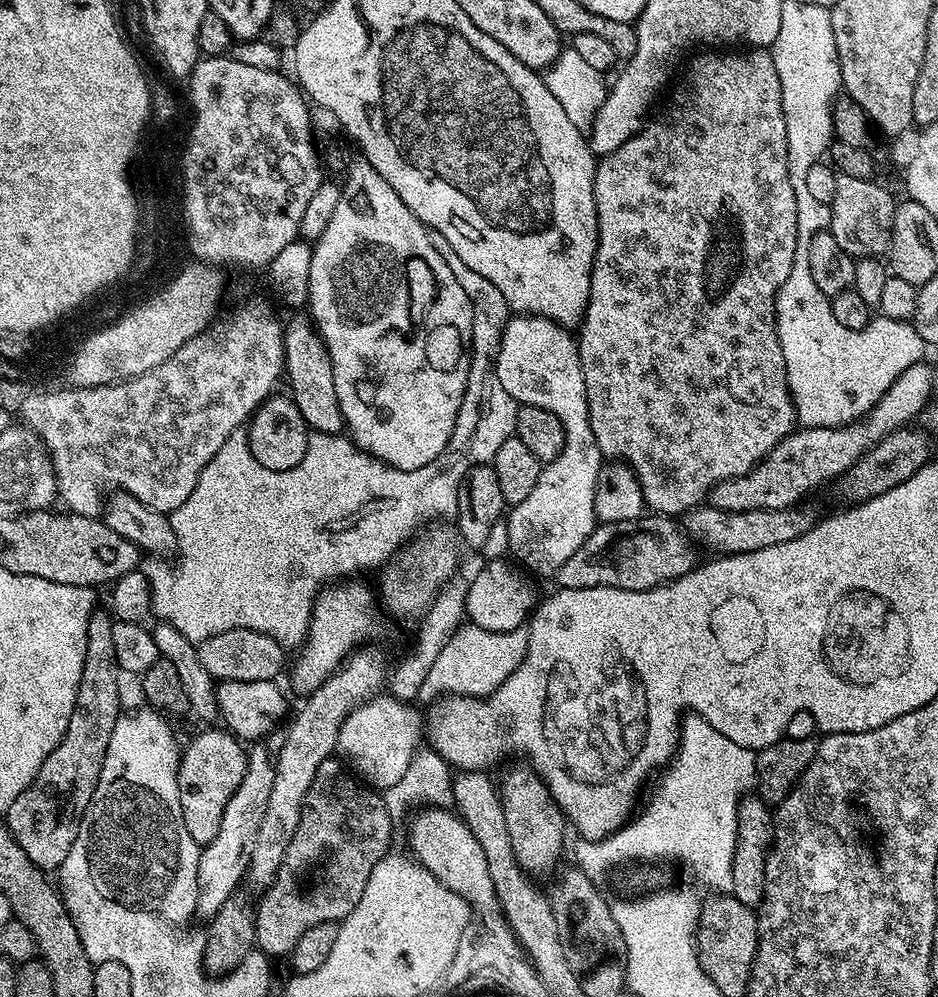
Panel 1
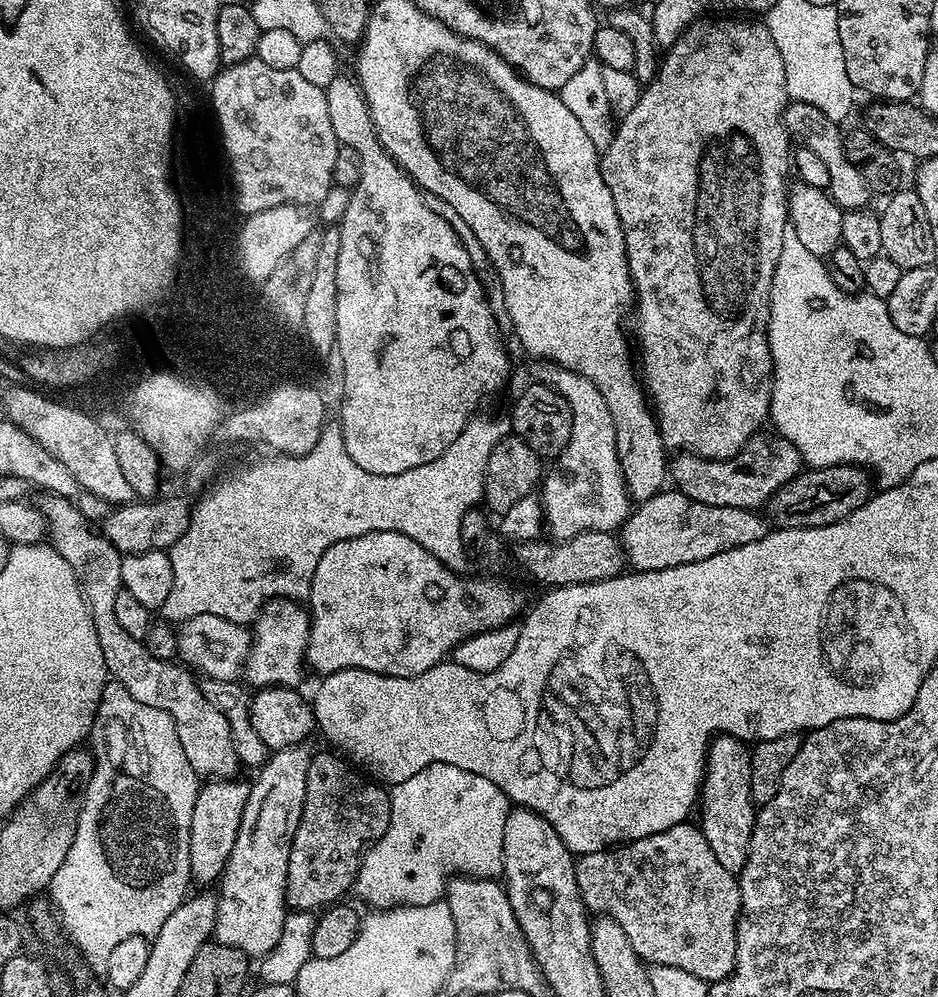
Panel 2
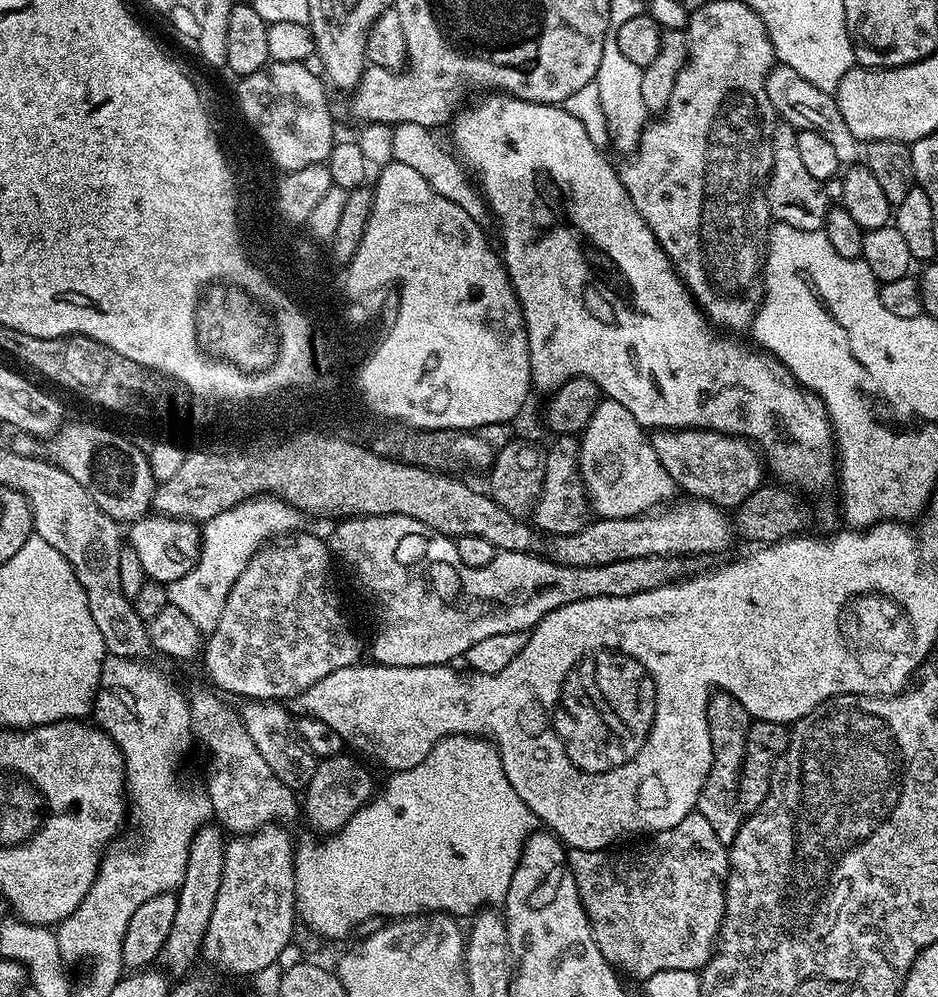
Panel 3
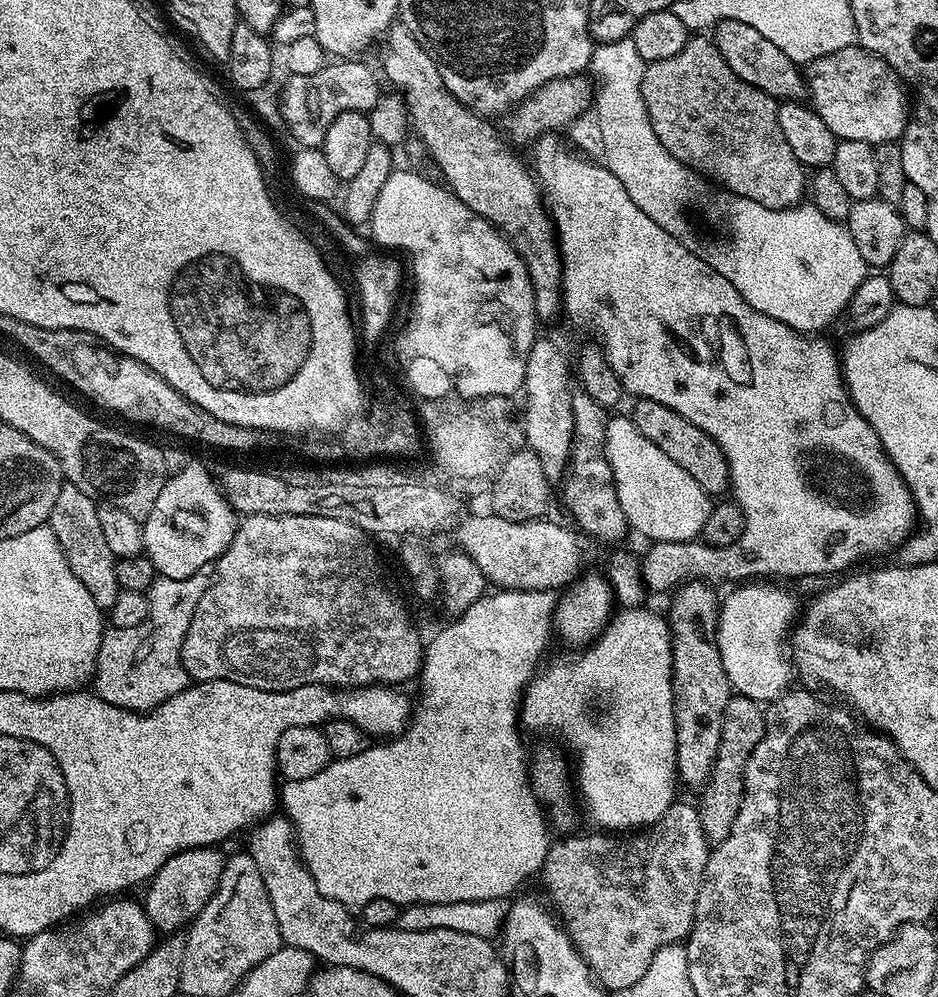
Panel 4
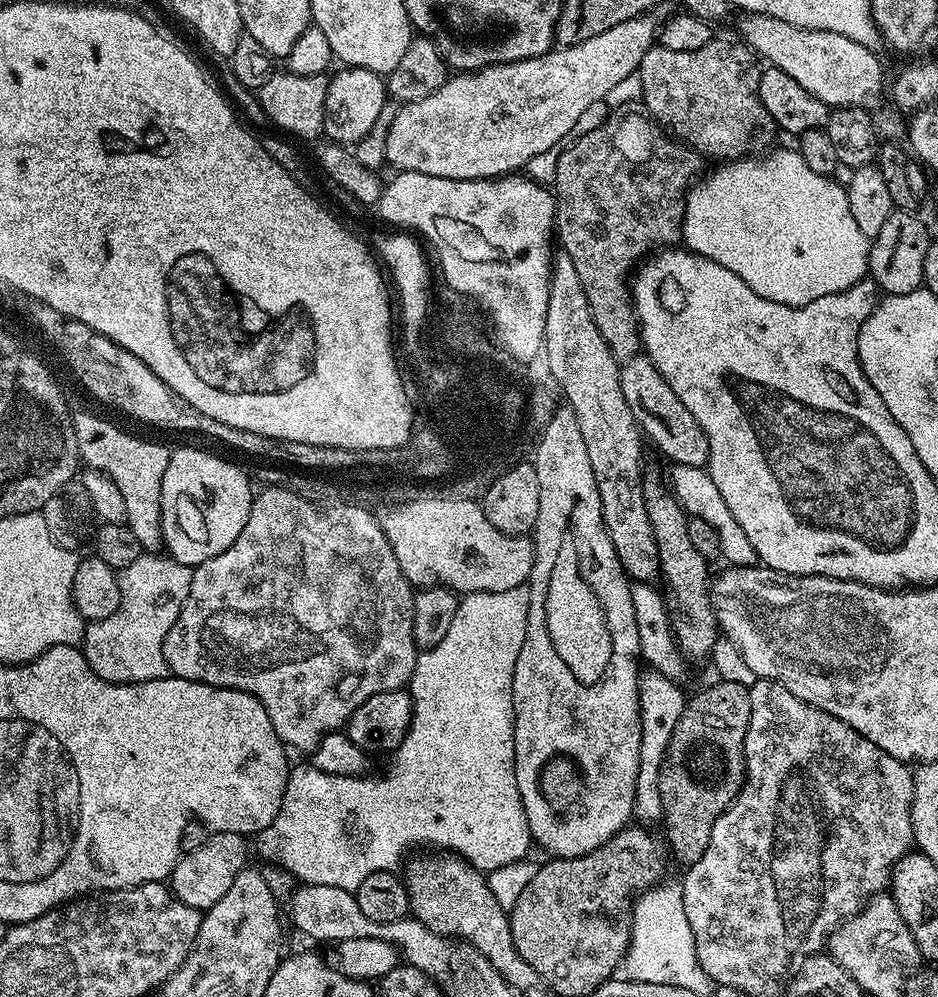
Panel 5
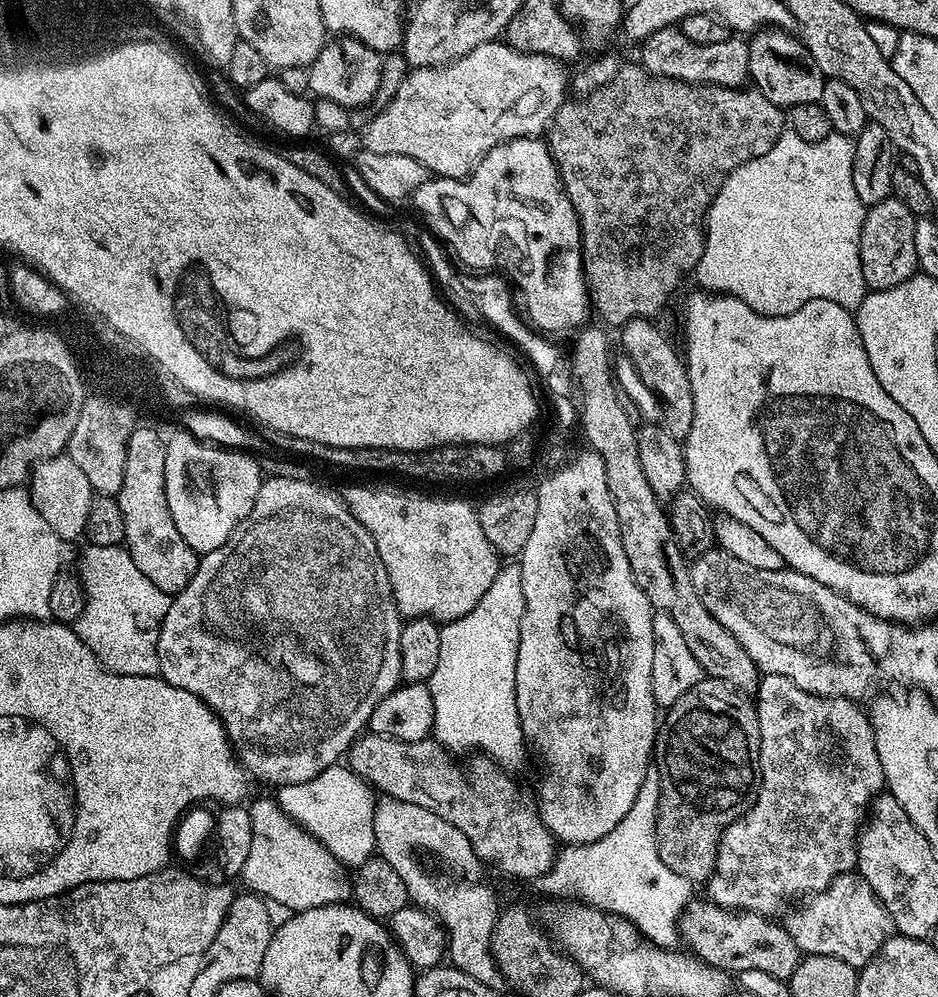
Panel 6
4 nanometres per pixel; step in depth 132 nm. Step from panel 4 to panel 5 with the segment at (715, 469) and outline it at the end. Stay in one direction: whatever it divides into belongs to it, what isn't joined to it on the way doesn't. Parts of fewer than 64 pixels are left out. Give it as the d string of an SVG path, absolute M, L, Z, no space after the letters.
M637 354L630 360L623 361L620 370L620 385L626 398L626 406L634 414L636 423L643 435L673 465L694 466L704 468L708 462L708 439L698 426L694 414L682 406L678 394L670 390L670 386L658 374L658 370L648 361L647 355Z

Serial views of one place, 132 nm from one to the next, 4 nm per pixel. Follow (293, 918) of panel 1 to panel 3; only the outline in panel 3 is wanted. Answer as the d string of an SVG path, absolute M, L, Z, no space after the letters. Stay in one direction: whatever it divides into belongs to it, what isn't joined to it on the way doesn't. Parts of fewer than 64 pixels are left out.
M341 754L325 756L317 763L314 776L302 792L302 816L308 819L310 827L317 828L323 834L336 833L356 811L372 799L372 776L359 762L355 755Z

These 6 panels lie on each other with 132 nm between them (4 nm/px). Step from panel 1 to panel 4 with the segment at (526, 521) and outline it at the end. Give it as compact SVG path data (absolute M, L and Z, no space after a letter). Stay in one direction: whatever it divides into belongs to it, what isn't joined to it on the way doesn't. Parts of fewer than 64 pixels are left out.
M613 415L606 426L604 439L604 456L610 462L610 470L614 474L614 486L618 490L618 502L622 506L622 514L626 514L628 527L633 533L641 532L648 542L686 543L695 541L700 535L702 526L706 526L706 518L710 518L710 510L714 503L713 497L708 495L678 462L673 462L667 454L662 454L638 426L627 416Z

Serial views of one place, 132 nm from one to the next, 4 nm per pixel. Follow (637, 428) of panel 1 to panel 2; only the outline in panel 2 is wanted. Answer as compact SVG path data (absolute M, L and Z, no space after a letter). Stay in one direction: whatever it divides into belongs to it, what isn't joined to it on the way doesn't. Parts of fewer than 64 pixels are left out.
M701 18L696 23L681 32L679 38L673 42L672 47L663 53L656 69L656 77L652 79L641 91L640 97L634 103L634 108L625 116L619 117L615 125L612 141L607 150L600 158L600 169L602 170L602 182L610 189L610 198L614 198L614 210L618 210L618 222L622 226L624 245L626 246L626 258L628 269L632 275L632 286L634 289L634 309L636 308L636 340L640 343L638 348L638 372L642 377L642 387L650 401L650 407L655 415L660 436L664 440L664 447L668 450L683 450L692 452L695 456L705 456L711 460L728 460L753 436L761 431L760 428L769 419L768 407L772 397L772 355L768 345L768 315L770 314L770 302L772 301L772 279L774 270L778 266L778 254L782 254L782 238L789 231L790 221L788 219L788 190L790 179L790 137L784 129L784 109L789 103L788 91L786 90L786 66L782 66L782 54L778 54L778 46L774 46L774 38L770 34L767 23L755 24L752 18L732 18L736 20L708 20L712 18Z

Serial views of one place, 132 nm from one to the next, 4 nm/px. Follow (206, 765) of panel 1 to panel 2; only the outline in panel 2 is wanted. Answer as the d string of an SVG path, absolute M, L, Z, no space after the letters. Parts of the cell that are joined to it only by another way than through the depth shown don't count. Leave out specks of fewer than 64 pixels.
M212 778L201 787L194 802L194 814L190 814L190 870L192 879L200 886L212 886L224 874L238 830L244 807L252 789L249 781L241 778Z

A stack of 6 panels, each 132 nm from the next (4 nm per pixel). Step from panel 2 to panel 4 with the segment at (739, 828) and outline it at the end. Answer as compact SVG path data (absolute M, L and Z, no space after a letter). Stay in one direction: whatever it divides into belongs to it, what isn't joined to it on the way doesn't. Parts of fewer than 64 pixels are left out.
M690 580L671 593L672 605L666 611L668 627L672 630L672 689L676 692L676 775L679 783L688 788L703 789L708 783L718 754L722 722L726 706L732 701L734 689L722 666L722 654L716 644L716 631L720 628L721 597L711 583Z

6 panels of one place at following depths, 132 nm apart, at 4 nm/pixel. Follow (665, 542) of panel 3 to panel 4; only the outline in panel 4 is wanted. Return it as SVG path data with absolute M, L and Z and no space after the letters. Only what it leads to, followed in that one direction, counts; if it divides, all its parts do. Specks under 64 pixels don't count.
M495 514L487 515L465 515L454 531L460 543L457 545L478 562L478 570L482 570L489 585L514 592L547 592L563 589L581 575L590 540L575 527L555 524L552 518L510 522Z

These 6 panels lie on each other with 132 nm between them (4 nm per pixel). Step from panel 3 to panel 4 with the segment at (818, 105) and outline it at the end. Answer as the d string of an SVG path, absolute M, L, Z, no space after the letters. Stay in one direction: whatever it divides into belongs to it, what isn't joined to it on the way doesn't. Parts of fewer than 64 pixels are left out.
M737 19L719 20L713 27L712 41L741 81L762 90L777 102L800 102L805 99L806 78L801 67L788 58L774 42L767 41L754 26L738 22Z

